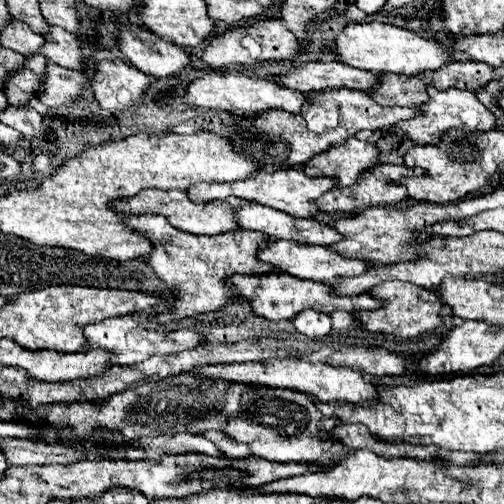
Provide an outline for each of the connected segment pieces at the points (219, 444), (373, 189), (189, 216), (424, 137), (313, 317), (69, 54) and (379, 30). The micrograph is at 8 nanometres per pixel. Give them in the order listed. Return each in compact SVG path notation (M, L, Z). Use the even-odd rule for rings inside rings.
M208 431L208 433L204 433L204 437L206 439L210 439L214 445L216 445L216 449L222 453L222 455L226 455L226 457L248 457L250 455L250 451L244 447L244 445L240 445L238 441L234 441L234 439L230 439L226 433L222 433L222 431Z
M378 163L378 165L374 165L372 169L366 169L366 171L360 175L360 181L356 181L356 185L326 191L322 197L316 199L316 207L318 207L320 211L326 211L326 213L338 213L338 211L358 213L360 209L372 207L372 205L378 205L378 203L384 203L384 205L400 203L402 199L408 197L408 191L406 191L406 187L398 185L398 179L400 179L400 177L406 177L406 175L410 175L410 173L412 173L412 171L408 171L404 165L380 165L380 163Z
M144 189L140 195L130 199L114 201L112 211L116 213L150 213L150 215L162 215L168 219L168 223L180 231L194 233L194 235L216 235L240 229L234 219L234 207L226 201L210 201L210 203L192 203L184 191L162 191L162 189Z
M426 87L428 101L420 105L420 117L412 117L412 121L402 121L396 125L396 129L388 129L394 135L402 135L418 145L438 145L440 133L448 129L464 129L464 131L490 131L498 125L494 115L476 99L474 91L462 91L462 89L446 89L438 91L436 87Z
M304 309L302 313L298 313L292 323L298 333L302 333L310 339L320 339L320 337L328 335L332 329L330 317L326 313L318 313L312 309Z
M52 25L48 29L48 33L44 35L44 39L46 39L46 43L40 53L48 59L48 63L56 63L60 67L68 67L68 69L76 69L76 71L84 69L82 67L84 65L82 49L80 49L78 39L72 33Z
M350 23L336 35L330 51L344 65L352 65L356 69L372 73L398 73L408 77L416 75L418 71L438 69L440 65L454 61L438 41L418 37L408 29L386 23Z

